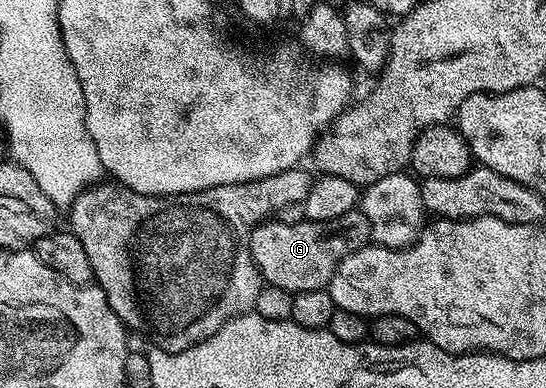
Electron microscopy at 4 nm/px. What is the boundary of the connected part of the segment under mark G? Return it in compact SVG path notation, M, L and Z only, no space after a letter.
M361 209L350 211L341 217L330 219L324 223L312 223L310 221L302 221L303 223L291 222L295 221L258 223L251 231L249 249L259 270L259 276L262 277L266 286L285 289L292 293L322 291L330 284L333 273L337 273L341 261L345 261L345 257L349 257L349 253L360 251L362 247L368 246L372 242L369 217L365 217L365 213Z

